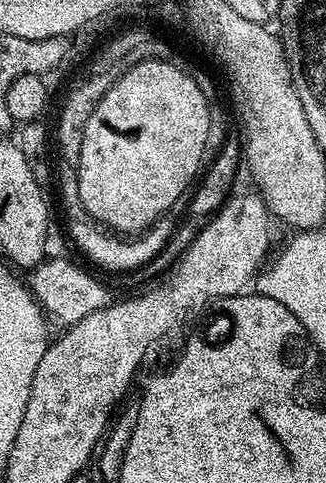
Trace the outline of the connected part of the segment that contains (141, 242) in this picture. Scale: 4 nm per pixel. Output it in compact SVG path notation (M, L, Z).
M62 163L59 170L59 186L61 200L65 210L67 228L74 244L80 252L95 265L109 272L129 272L149 263L172 238L179 218L188 211L188 197L180 197L172 207L153 222L152 226L144 231L142 236L125 239L116 233L107 231L100 223L94 221L83 208L79 199L78 178L76 169L70 163Z

